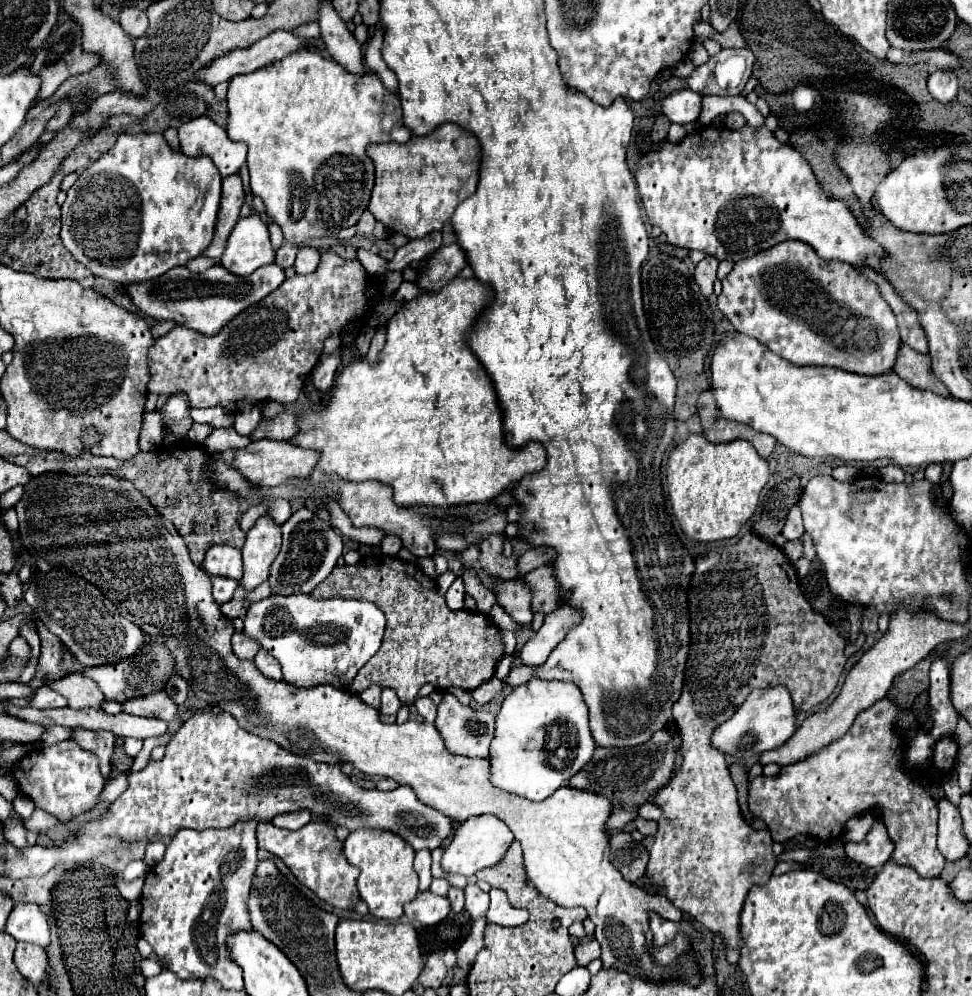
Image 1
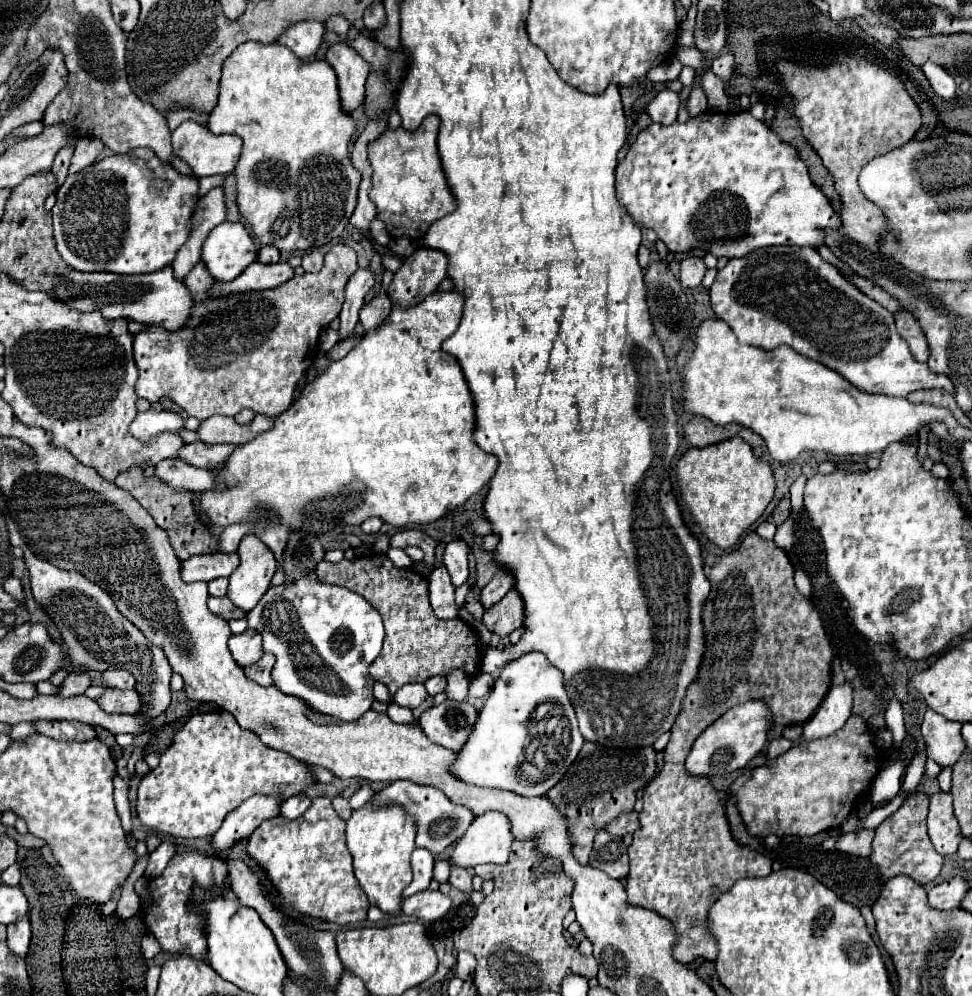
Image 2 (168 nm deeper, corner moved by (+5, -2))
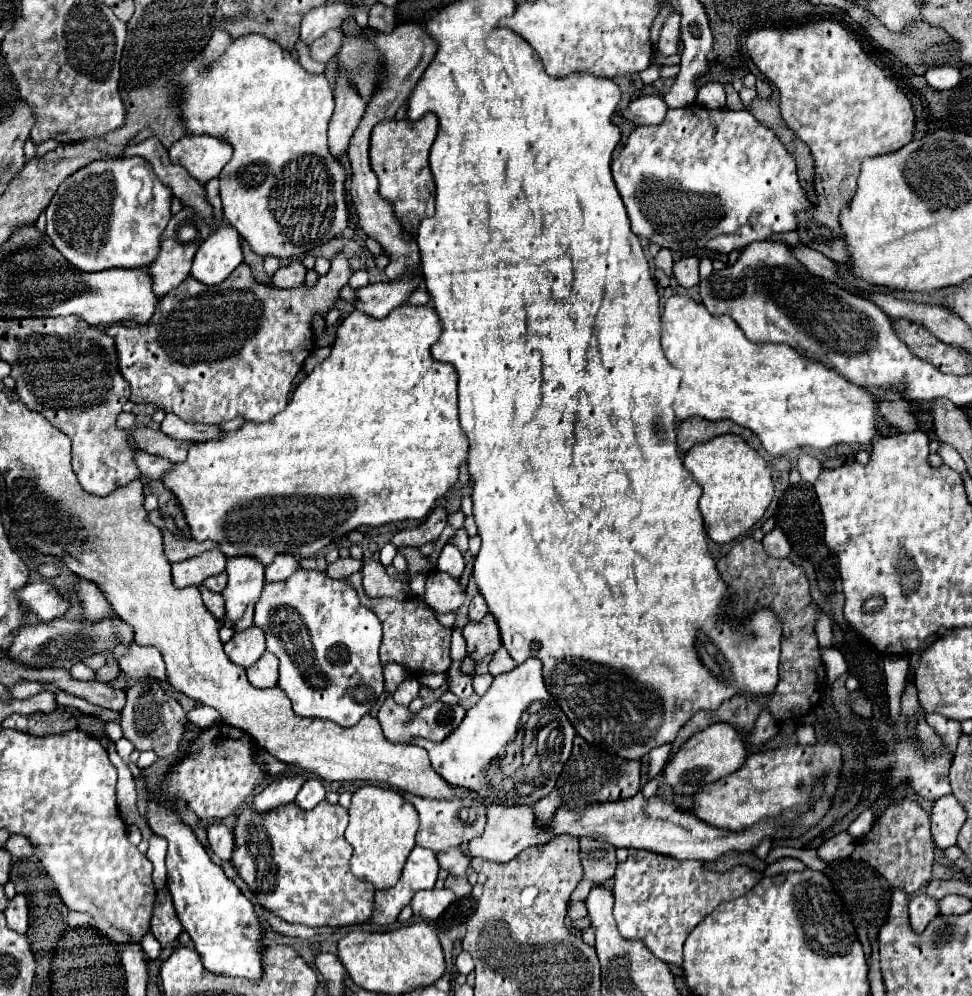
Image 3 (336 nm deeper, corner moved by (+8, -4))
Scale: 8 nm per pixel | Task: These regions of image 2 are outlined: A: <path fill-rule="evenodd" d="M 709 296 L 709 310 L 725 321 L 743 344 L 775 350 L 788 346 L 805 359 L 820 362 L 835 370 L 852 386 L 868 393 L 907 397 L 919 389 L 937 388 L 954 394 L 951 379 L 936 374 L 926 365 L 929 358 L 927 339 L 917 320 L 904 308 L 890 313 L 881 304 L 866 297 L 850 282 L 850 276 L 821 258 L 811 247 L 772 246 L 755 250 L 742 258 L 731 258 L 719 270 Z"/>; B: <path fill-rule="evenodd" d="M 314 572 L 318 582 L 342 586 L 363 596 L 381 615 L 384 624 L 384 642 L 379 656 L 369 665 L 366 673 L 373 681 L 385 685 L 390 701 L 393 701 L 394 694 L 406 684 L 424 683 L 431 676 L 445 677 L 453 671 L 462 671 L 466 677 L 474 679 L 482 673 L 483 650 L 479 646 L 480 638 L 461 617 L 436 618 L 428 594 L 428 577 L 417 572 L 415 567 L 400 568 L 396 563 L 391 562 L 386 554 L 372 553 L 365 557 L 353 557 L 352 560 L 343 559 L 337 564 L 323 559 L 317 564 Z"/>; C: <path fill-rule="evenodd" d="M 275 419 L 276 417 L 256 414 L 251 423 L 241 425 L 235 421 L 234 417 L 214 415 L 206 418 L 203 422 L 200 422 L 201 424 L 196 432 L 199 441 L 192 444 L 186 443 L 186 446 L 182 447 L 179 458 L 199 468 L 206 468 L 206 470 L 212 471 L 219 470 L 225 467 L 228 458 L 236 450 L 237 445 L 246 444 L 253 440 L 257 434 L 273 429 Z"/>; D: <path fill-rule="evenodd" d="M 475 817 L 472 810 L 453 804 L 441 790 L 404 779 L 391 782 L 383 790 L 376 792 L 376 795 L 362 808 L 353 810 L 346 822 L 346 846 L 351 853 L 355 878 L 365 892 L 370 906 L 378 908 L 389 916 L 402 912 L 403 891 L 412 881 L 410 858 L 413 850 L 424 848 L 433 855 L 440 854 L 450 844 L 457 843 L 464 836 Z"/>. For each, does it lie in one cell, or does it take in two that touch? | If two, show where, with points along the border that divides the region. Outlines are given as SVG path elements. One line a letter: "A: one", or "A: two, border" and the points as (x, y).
A: two, border (894, 313), (896, 332), (908, 345), (912, 357), (925, 363)
B: one
C: two, border (199, 441), (207, 443), (228, 442), (236, 445)
D: two, border (371, 800), (373, 808), (394, 804), (413, 819), (416, 847)

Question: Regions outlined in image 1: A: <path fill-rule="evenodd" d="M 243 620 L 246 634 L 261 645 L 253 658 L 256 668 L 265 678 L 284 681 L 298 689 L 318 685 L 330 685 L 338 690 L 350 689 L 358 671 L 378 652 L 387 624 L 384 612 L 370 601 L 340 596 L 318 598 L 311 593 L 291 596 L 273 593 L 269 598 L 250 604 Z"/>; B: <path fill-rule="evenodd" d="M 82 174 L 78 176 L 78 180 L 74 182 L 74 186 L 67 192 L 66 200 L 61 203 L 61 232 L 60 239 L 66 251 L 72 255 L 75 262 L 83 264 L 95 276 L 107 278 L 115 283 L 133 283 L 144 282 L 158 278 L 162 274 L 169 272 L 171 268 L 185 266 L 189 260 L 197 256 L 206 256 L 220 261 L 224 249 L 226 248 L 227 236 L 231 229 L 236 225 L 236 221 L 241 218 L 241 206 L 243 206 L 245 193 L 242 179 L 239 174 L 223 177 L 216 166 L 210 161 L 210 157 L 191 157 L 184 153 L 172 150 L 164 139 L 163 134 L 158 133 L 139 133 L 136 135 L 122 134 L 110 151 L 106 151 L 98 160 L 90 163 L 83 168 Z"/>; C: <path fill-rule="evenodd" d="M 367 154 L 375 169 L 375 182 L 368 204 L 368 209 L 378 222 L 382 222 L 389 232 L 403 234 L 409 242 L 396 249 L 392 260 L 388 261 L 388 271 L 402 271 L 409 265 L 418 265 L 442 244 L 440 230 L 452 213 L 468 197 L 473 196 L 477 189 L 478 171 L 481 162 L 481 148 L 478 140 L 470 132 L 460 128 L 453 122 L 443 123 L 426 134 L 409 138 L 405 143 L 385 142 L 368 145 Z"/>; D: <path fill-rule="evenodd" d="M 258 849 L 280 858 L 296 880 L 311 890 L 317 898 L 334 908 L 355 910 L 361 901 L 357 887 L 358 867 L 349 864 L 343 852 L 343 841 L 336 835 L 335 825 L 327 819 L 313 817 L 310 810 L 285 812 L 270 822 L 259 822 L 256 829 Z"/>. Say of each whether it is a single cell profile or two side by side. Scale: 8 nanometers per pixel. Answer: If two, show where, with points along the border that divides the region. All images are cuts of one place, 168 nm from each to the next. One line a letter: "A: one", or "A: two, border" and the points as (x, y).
A: two, border (261, 648), (263, 647), (279, 664), (282, 680)
B: two, border (223, 177), (220, 184), (221, 191), (213, 235), (203, 254)
C: two, border (439, 231), (434, 230), (420, 238), (410, 240)
D: two, border (313, 818), (297, 829), (278, 827), (270, 821)

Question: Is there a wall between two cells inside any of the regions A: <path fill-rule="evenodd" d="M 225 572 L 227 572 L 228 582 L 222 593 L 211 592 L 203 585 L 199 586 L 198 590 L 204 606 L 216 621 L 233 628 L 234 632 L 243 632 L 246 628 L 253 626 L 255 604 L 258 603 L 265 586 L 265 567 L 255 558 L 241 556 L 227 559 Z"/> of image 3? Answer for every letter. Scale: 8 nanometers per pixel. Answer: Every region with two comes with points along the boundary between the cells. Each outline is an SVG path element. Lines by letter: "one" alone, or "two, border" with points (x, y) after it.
A: two, border (222, 593), (224, 614), (221, 621)

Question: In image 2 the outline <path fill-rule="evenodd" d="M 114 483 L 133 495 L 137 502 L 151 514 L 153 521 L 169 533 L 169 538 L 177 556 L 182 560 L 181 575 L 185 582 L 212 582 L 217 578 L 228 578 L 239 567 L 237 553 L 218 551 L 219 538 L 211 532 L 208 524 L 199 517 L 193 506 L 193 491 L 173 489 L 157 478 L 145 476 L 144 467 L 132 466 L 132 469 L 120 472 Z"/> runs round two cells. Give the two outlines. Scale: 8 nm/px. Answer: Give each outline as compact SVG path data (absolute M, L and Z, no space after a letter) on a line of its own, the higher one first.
M132 466L132 469L120 472L114 483L133 495L137 502L151 514L153 521L169 533L169 538L177 556L185 561L195 555L218 551L219 538L211 532L208 524L199 517L193 506L193 491L173 489L157 478L145 476L144 467Z
M216 551L208 554L195 555L181 564L181 575L185 582L212 582L217 578L228 578L239 567L237 553Z

